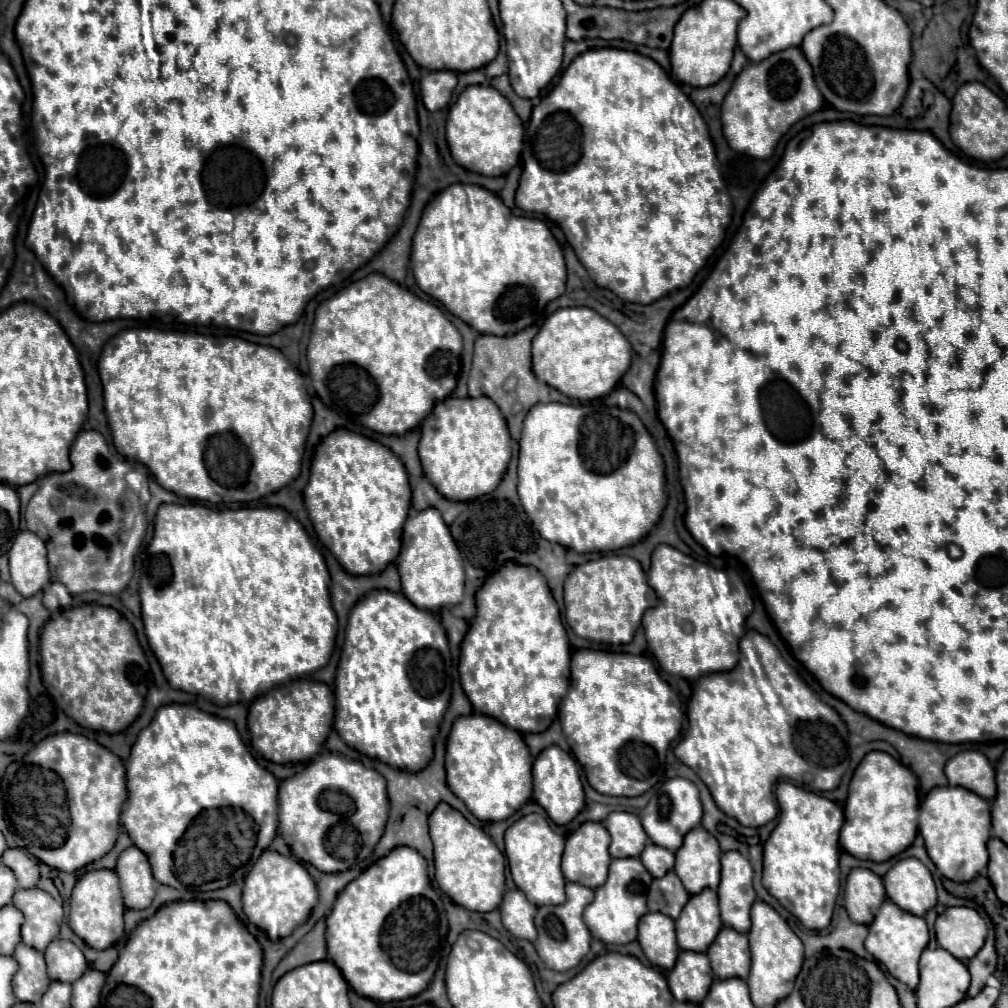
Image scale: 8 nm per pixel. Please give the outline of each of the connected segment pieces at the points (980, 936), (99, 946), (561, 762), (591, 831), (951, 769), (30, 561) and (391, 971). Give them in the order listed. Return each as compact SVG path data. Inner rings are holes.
M946 908L936 920L938 944L958 960L970 960L986 940L986 924L972 908Z
M92 870L86 872L74 886L70 896L70 918L72 932L82 938L94 950L106 950L124 936L124 902L120 896L120 884L114 870Z
M550 746L542 750L534 760L532 776L534 776L534 800L546 810L546 814L552 818L554 824L564 826L572 822L578 816L578 812L584 808L584 790L578 774L578 764L562 748Z
M584 822L566 838L562 872L566 880L596 890L608 876L608 830L598 822Z
M966 750L956 754L948 760L946 778L950 786L962 786L970 792L976 792L978 796L984 796L986 800L994 800L996 796L996 778L994 768L990 766L988 758L982 752Z
M26 530L16 536L8 560L12 584L22 596L34 596L50 582L46 544L34 532Z
M408 846L394 848L352 880L326 918L328 958L344 972L358 996L392 1002L428 988L446 940L448 922L426 872L426 860Z

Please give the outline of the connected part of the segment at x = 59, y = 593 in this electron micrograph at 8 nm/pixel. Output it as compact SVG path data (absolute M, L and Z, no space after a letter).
M52 582L50 586L44 588L44 606L50 612L60 612L60 610L72 606L72 596L64 584Z

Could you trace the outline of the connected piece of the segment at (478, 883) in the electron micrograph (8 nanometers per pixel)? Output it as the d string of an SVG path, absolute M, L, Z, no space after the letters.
M438 804L430 816L430 836L434 842L434 866L436 882L444 894L448 894L458 906L472 912L492 912L504 896L504 855L492 838L472 826L458 810L448 804Z

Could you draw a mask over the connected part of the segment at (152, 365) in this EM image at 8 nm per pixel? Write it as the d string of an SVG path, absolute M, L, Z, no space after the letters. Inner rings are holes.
M144 328L144 330L124 330L116 334L114 338L110 338L102 350L98 366L100 366L102 386L104 386L104 408L108 414L108 424L112 430L112 440L114 440L116 450L126 458L132 458L144 464L162 488L188 500L202 500L202 502L212 502L212 504L252 502L272 492L278 492L280 488L284 488L286 484L298 478L304 444L310 432L313 408L310 404L310 396L304 388L302 374L284 358L280 350L252 344L236 336L214 338L214 336L202 336L202 334L178 334L178 332L164 332L156 328L154 330Z

